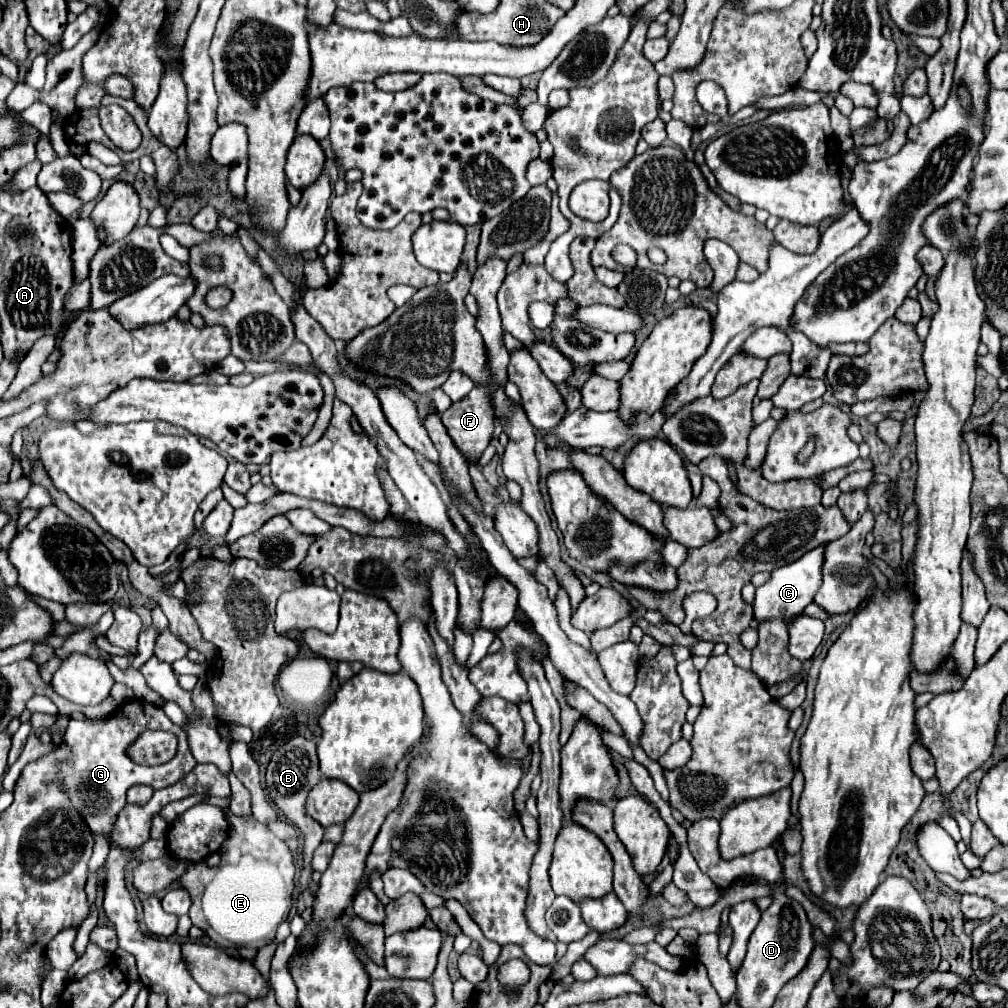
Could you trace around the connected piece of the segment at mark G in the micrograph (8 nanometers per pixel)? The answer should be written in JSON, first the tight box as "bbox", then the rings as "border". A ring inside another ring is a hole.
{"bbox":[62,702,198,838],"border":[[[126,702],[124,712],[118,710],[116,714],[106,718],[106,724],[90,724],[84,720],[69,720],[64,742],[72,748],[72,760],[64,764],[62,776],[64,776],[64,790],[68,790],[68,796],[74,804],[74,808],[82,814],[82,818],[88,822],[90,830],[94,834],[104,832],[106,838],[112,830],[112,822],[116,822],[116,814],[126,804],[126,790],[136,784],[148,784],[152,788],[166,788],[176,784],[184,774],[188,774],[198,762],[194,760],[186,734],[180,726],[176,726],[162,708],[156,708],[148,702]],[[146,730],[164,730],[172,732],[178,738],[178,752],[172,762],[164,762],[158,766],[144,766],[134,762],[128,756],[128,748],[136,742],[136,738]]]}

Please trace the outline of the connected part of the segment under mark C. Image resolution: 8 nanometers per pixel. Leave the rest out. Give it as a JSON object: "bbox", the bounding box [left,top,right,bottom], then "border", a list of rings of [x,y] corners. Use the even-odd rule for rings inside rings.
{"bbox":[750,546,824,628],"border":[[[824,546],[820,550],[812,550],[812,554],[806,554],[800,558],[800,562],[792,562],[792,566],[784,566],[772,572],[772,578],[756,588],[756,596],[752,602],[754,608],[754,618],[750,622],[750,628],[756,628],[764,620],[788,620],[796,614],[800,614],[814,598],[814,590],[820,584],[820,566],[822,566],[822,556],[824,556]]]}

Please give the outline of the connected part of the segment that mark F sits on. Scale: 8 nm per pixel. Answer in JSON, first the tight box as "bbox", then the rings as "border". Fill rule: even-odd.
{"bbox":[442,386,494,456],"border":[[[474,386],[472,392],[462,400],[454,402],[444,414],[442,422],[448,428],[448,434],[460,446],[460,450],[466,454],[468,450],[476,450],[476,456],[484,452],[488,446],[492,432],[494,432],[494,418],[492,418],[492,402],[488,402],[488,388],[486,386]]]}

